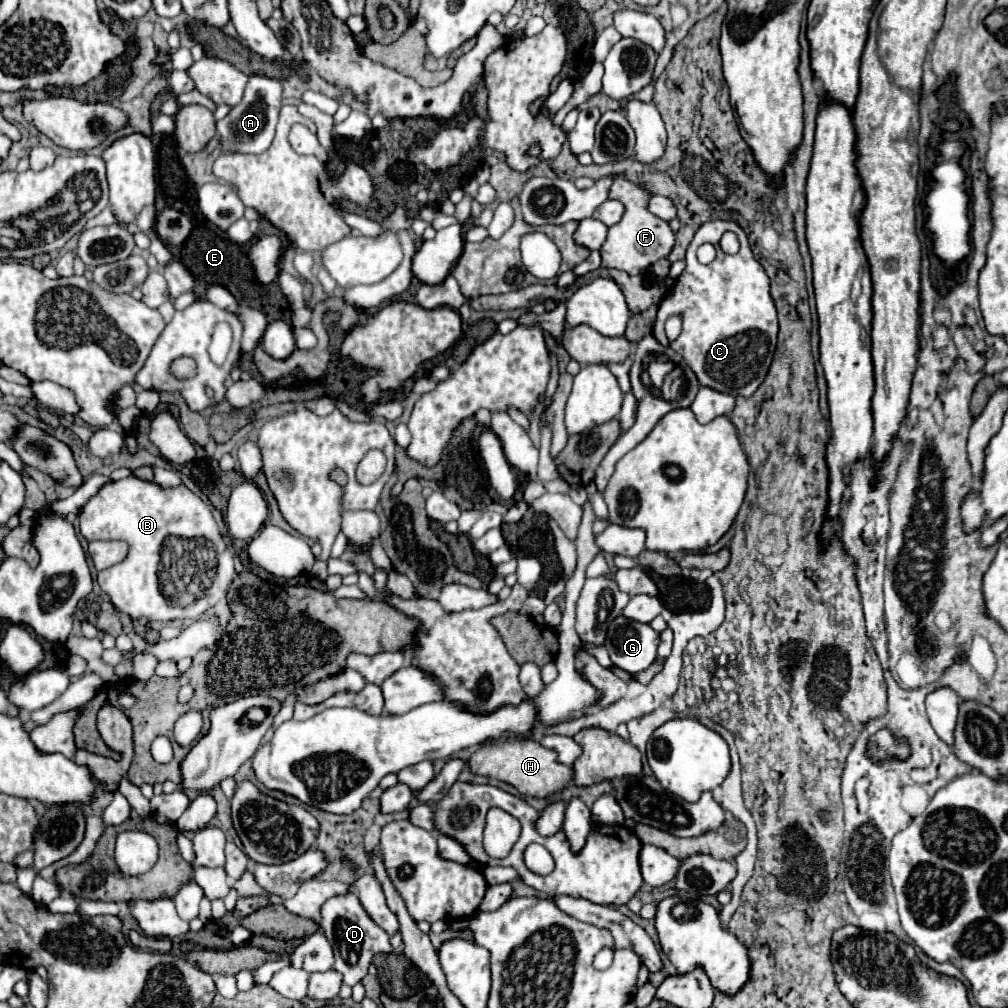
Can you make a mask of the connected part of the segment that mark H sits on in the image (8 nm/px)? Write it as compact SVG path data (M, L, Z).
M515 740L515 742L493 742L483 744L471 758L469 768L473 774L499 778L511 786L515 786L523 796L533 798L547 798L551 794L561 792L569 780L573 780L573 768L557 762L555 752L543 748L537 740Z

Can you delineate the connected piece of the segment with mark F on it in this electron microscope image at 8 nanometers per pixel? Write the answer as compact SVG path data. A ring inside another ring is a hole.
M617 176L609 190L609 198L623 202L625 212L623 212L621 222L609 228L607 242L601 246L601 258L603 258L601 266L603 268L617 268L627 274L639 274L641 270L645 270L647 266L665 258L671 252L671 248L675 244L675 234L665 220L657 218L655 214L651 214L647 210L649 192L645 192L643 186L633 184L629 180L625 180L623 176Z

